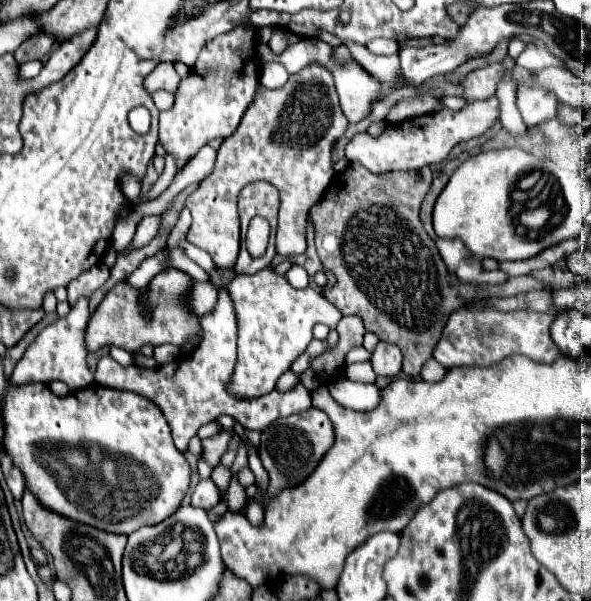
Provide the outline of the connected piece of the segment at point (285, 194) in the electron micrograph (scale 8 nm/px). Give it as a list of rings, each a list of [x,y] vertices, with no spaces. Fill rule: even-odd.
[[[319,65],[303,67],[279,89],[271,91],[259,87],[235,133],[221,143],[213,173],[187,197],[185,205],[193,215],[187,241],[207,251],[217,267],[231,271],[239,255],[237,195],[241,187],[253,181],[269,181],[281,195],[277,253],[285,257],[301,255],[307,247],[307,211],[321,199],[325,187],[335,175],[331,149],[345,133],[347,125],[347,119],[343,119],[343,113],[339,111],[339,97],[335,95],[331,73]]]

